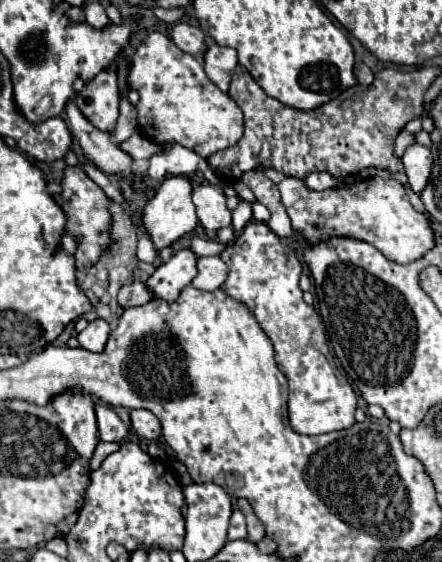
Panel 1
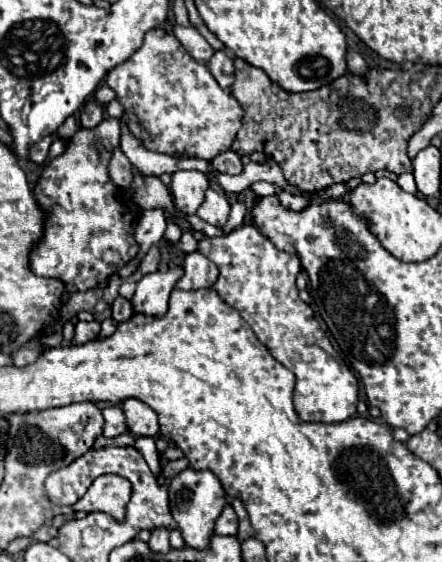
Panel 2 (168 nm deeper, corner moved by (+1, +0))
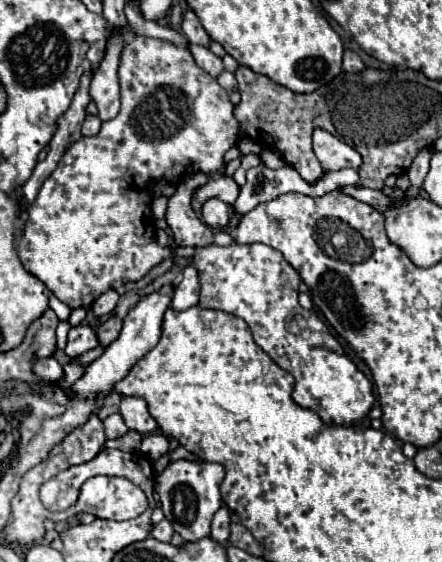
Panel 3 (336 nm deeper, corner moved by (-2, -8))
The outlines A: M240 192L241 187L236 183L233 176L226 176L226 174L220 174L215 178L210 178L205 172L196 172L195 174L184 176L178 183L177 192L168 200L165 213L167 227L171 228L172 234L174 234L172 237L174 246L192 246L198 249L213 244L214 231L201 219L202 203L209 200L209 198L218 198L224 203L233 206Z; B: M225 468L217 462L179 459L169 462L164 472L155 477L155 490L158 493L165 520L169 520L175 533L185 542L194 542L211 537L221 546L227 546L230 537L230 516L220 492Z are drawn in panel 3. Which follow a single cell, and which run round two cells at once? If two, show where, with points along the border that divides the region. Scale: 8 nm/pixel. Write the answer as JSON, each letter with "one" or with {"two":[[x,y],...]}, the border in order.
{"A":{"two":[[210,178],[193,194],[191,200],[191,206],[200,215]]},"B":{"two":[[223,503],[213,514],[210,524],[210,536]]}}

